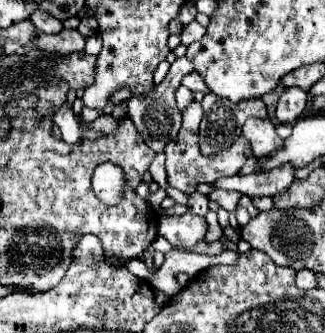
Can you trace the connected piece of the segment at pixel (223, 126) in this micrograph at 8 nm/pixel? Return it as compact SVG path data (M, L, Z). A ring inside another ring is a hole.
M207 94L201 106L205 112L199 128L199 148L203 156L227 150L241 136L241 128L247 118L267 118L267 110L261 98L233 104L217 98L215 94Z

